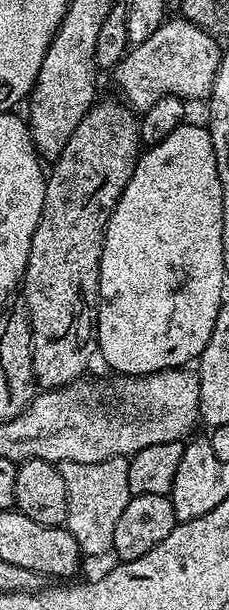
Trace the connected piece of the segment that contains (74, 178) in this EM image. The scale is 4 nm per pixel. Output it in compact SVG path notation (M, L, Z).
M95 102L89 113L82 118L80 125L68 137L68 145L60 153L60 157L53 160L48 171L46 181L46 196L44 197L44 209L40 213L40 221L36 225L36 233L32 233L32 249L28 257L28 265L24 276L24 291L26 287L26 300L24 306L30 312L30 328L32 329L32 341L34 342L34 378L37 386L42 389L57 389L69 387L86 371L90 358L95 358L98 350L98 294L100 293L100 257L102 256L102 240L106 238L106 221L114 211L115 205L120 201L128 181L132 177L134 167L138 164L140 154L140 119L135 112L126 106L125 102L102 103Z

